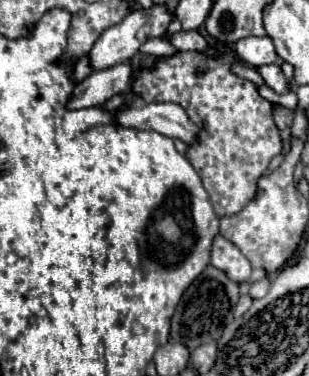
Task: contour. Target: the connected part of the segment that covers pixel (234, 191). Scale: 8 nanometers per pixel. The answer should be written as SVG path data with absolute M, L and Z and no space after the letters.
M185 51L177 53L175 57L169 59L159 59L153 69L145 69L137 73L137 79L133 83L133 89L143 95L145 101L173 101L179 103L189 117L201 127L199 133L199 143L191 145L187 149L187 159L195 167L197 175L203 181L203 187L207 189L217 217L233 215L241 211L257 191L257 179L265 173L269 161L281 153L281 137L279 129L273 121L273 105L265 101L259 93L257 87L251 81L243 81L237 75L231 73L229 65L235 63L237 57L235 53L223 53L219 59L209 59L201 53L195 51Z

